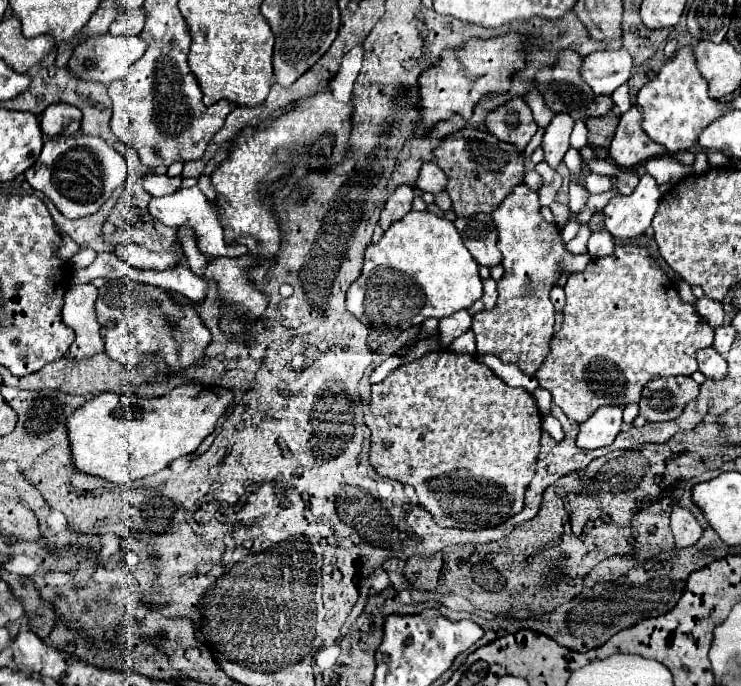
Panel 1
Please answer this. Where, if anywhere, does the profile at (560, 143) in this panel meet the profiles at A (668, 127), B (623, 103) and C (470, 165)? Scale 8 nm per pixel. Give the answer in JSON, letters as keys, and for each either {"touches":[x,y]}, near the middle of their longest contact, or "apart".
{"A":"apart","B":"apart","C":"apart"}

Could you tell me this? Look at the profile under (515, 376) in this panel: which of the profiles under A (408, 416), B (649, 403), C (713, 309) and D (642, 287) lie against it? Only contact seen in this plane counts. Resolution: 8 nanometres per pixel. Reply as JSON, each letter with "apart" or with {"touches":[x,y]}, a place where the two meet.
{"A":{"touches":[501,378]},"B":"apart","C":"apart","D":{"touches":[537,381]}}

